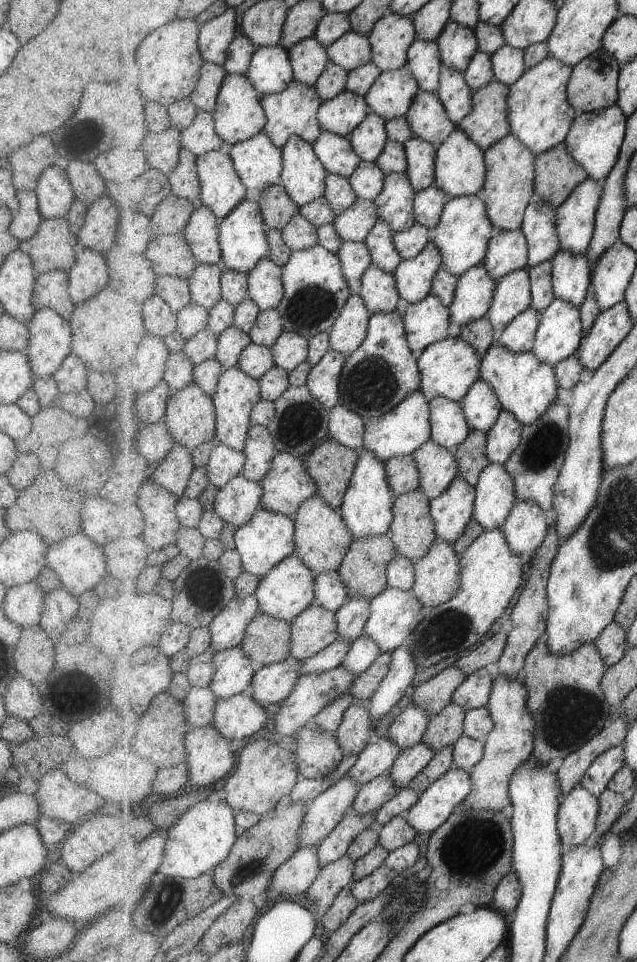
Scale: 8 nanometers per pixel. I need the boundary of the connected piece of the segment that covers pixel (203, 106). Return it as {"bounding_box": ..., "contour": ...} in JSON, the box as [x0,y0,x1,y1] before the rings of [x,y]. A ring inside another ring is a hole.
{"bounding_box":[190,63,228,113],"contour":[[[210,63],[202,66],[202,77],[198,88],[191,94],[190,99],[198,109],[214,113],[218,101],[218,94],[228,72],[223,65]]]}

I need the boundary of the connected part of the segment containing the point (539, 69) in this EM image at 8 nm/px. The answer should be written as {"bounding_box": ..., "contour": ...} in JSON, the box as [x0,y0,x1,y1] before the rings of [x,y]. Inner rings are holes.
{"bounding_box":[510,57,577,156],"contour":[[[547,57],[510,86],[510,121],[512,133],[519,135],[536,156],[566,140],[577,118],[575,107],[568,98],[568,86],[574,68],[561,59]]]}

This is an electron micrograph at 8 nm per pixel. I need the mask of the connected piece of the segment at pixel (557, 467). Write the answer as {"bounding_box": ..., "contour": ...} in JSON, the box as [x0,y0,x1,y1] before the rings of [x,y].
{"bounding_box":[505,401,570,512],"contour":[[[555,401],[537,422],[524,426],[522,444],[514,450],[510,460],[505,464],[514,476],[519,501],[529,499],[539,503],[546,511],[552,512],[556,497],[554,488],[558,484],[569,447],[570,406]]]}

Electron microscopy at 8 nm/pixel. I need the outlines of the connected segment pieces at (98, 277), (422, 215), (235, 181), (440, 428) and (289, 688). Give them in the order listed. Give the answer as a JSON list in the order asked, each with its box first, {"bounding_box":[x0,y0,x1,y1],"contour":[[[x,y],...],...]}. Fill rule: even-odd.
[{"bounding_box":[66,247,108,305],"contour":[[[85,247],[76,248],[73,264],[66,273],[66,291],[74,305],[97,294],[108,279],[108,268],[102,253]]]},{"bounding_box":[414,185,450,228],"contour":[[[437,185],[416,193],[414,211],[417,222],[427,228],[436,228],[450,196]]]},{"bounding_box":[197,151,246,220],"contour":[[[211,151],[199,155],[197,166],[202,186],[200,205],[210,206],[222,220],[245,200],[246,183],[239,176],[229,154]]]},{"bounding_box":[430,398,472,450],"contour":[[[450,398],[430,400],[432,438],[441,446],[454,450],[467,440],[472,428],[467,422],[463,405]]]},{"bounding_box":[250,660,302,706],"contour":[[[290,660],[263,667],[254,674],[254,687],[250,693],[265,706],[281,705],[301,680],[302,661]]]}]

